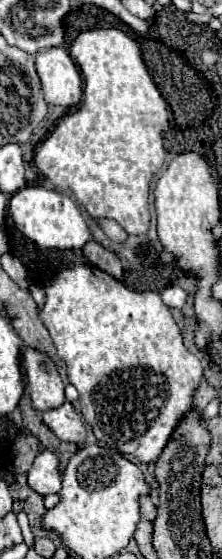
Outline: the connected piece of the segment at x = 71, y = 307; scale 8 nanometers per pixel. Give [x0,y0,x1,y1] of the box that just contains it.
[40,266,202,462]

